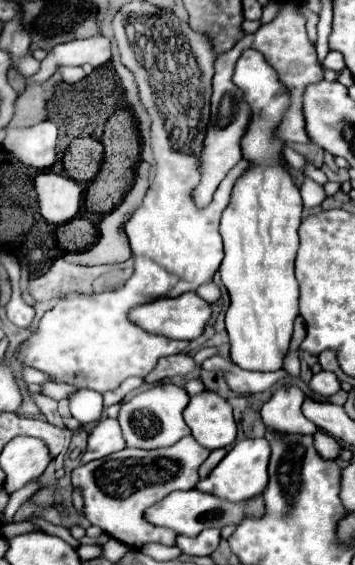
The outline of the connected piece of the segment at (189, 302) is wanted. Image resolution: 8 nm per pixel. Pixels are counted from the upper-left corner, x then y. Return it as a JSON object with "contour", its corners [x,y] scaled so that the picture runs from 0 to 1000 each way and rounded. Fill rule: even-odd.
{"contour":[[[527,517],[499,527],[442,527],[420,538],[397,538],[363,549],[363,570],[386,573],[408,588],[431,588],[482,602],[549,602],[555,595],[566,595],[589,559],[594,542],[577,531],[566,531],[549,517]]]}

